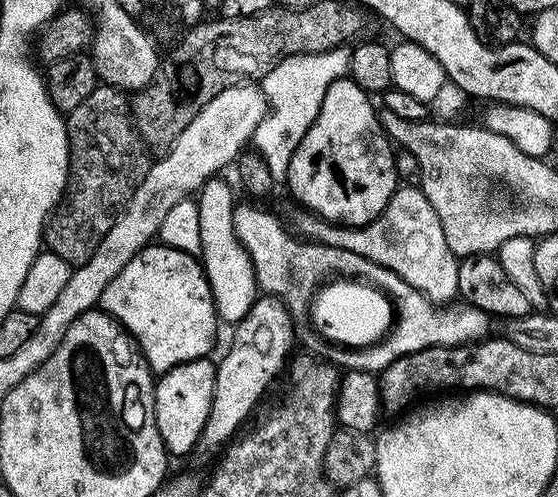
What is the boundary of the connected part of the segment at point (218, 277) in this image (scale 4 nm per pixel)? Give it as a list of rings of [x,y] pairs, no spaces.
[[[223,176],[207,179],[196,195],[196,215],[198,225],[199,256],[204,274],[211,287],[217,318],[224,324],[235,325],[249,312],[258,298],[258,288],[254,277],[253,263],[234,233],[233,209],[236,197]]]

